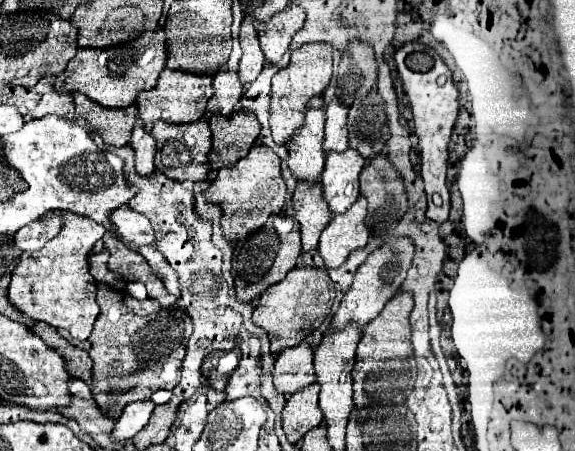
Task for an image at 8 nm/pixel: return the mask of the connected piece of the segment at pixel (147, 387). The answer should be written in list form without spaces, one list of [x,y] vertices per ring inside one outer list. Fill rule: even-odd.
[[[97,291],[97,303],[101,307],[101,313],[95,321],[93,333],[89,335],[91,351],[89,357],[93,359],[93,371],[91,371],[91,395],[97,403],[97,407],[107,415],[109,419],[117,419],[127,403],[133,401],[147,401],[153,391],[157,389],[173,389],[179,383],[181,377],[181,361],[185,357],[185,347],[187,339],[191,337],[191,319],[187,317],[185,311],[181,311],[177,305],[173,307],[161,307],[153,299],[145,301],[135,301],[131,295],[125,291]],[[123,383],[121,391],[115,391],[113,385]]]

